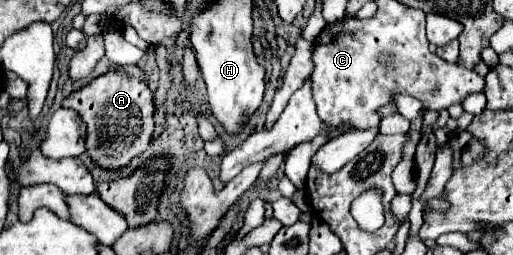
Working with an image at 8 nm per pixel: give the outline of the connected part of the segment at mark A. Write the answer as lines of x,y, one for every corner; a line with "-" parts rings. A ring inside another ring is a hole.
106,73
102,77
92,79
82,89
70,93
62,107
74,109
82,121
86,123
86,155
106,169
118,169
128,165
128,161
142,153
154,131
152,111
154,111
154,99
150,87
140,79
130,79
126,73
-
104,117
112,123
104,123

